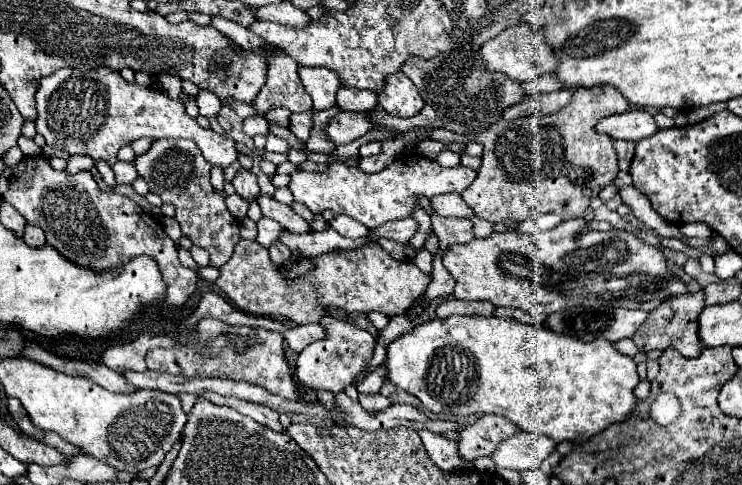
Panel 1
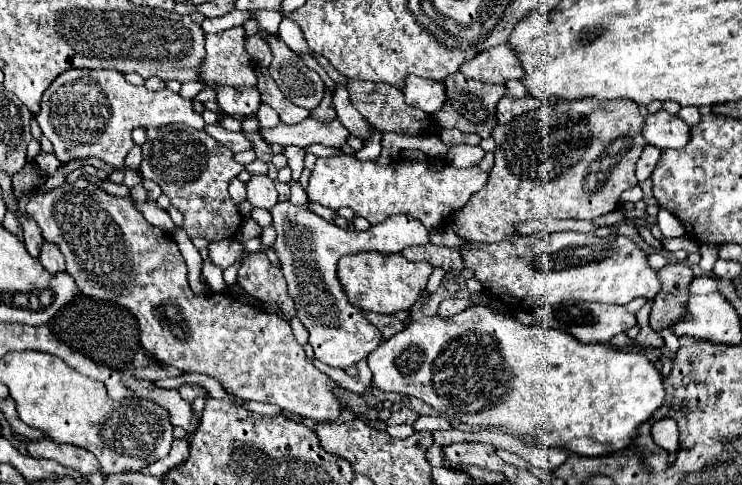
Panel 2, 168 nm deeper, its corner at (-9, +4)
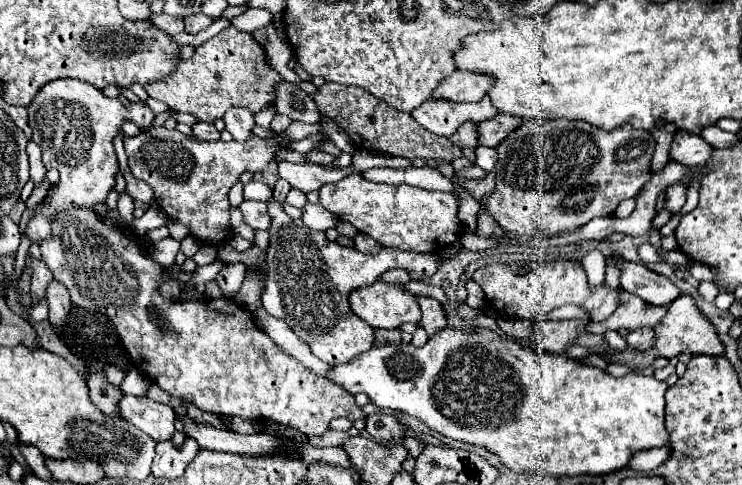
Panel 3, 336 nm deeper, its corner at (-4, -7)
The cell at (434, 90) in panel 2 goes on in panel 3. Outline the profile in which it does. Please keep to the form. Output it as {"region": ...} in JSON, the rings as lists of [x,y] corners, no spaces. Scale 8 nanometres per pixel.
{"region":[[[488,97],[476,103],[452,103],[452,101],[438,101],[426,99],[420,107],[412,111],[414,119],[432,131],[434,135],[450,137],[462,123],[482,123],[496,115],[496,107],[490,103]]]}

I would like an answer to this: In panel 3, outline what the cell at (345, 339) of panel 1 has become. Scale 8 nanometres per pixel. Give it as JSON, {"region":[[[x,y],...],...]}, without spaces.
{"region":[[[268,203],[268,211],[272,215],[272,229],[270,229],[270,247],[266,251],[268,281],[266,281],[266,291],[262,295],[262,305],[270,315],[282,319],[300,337],[300,341],[308,343],[312,353],[328,365],[346,363],[374,345],[374,327],[370,327],[350,309],[348,295],[354,289],[372,285],[388,269],[406,269],[412,279],[426,279],[438,271],[434,253],[412,253],[412,251],[382,247],[382,251],[376,255],[364,255],[358,249],[342,247],[336,241],[328,241],[324,233],[308,229],[300,219],[290,219],[280,203]]]}

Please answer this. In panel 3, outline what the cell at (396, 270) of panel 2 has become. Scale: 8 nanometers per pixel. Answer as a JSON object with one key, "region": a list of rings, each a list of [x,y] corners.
{"region":[[[376,281],[364,289],[356,289],[350,293],[350,307],[352,311],[364,319],[374,329],[398,329],[402,323],[418,323],[420,321],[420,307],[412,293],[406,293],[400,285],[390,285]]]}

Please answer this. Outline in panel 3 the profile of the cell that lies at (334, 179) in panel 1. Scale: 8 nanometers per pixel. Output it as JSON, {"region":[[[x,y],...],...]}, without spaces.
{"region":[[[352,173],[320,189],[320,205],[342,221],[354,225],[360,233],[374,237],[378,243],[416,253],[438,253],[460,239],[464,227],[458,219],[458,201],[452,193],[436,193],[406,183],[388,185],[372,183],[360,173]]]}

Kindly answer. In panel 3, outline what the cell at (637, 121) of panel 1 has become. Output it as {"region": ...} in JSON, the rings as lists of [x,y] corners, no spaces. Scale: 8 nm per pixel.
{"region":[[[678,131],[674,135],[670,155],[678,163],[696,167],[696,165],[706,165],[708,159],[712,159],[712,147],[700,135]]]}

